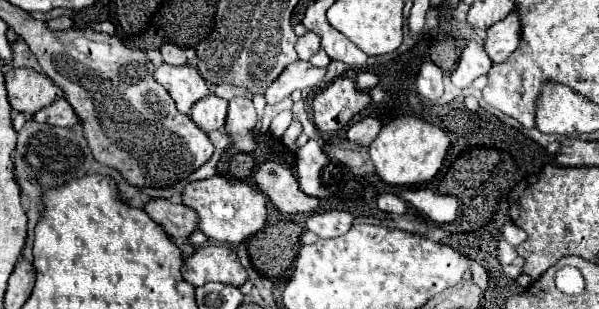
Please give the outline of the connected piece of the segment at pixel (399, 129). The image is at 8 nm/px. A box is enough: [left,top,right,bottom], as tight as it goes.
[368,115,450,185]

